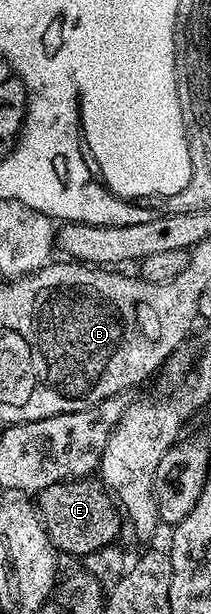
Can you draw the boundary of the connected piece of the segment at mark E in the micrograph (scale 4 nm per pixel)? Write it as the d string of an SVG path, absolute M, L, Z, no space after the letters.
M98 478L72 479L38 492L37 510L56 552L82 557L116 542L121 515Z

